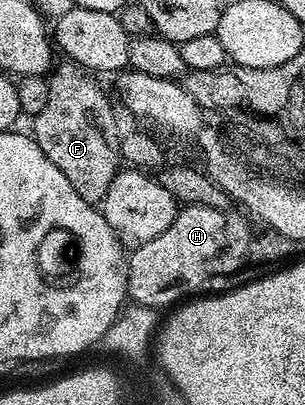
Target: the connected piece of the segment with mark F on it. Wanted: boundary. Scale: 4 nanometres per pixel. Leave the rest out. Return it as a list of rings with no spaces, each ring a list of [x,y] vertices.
[[[57,61],[47,75],[47,80],[46,108],[42,108],[42,112],[31,119],[31,137],[36,139],[38,148],[42,148],[50,164],[54,164],[54,168],[58,168],[58,172],[70,180],[74,192],[78,192],[82,200],[93,204],[103,203],[118,172],[118,150],[113,143],[112,146],[108,143],[107,136],[100,131],[96,122],[112,122],[116,114],[103,88],[95,82],[97,79],[77,62]]]

